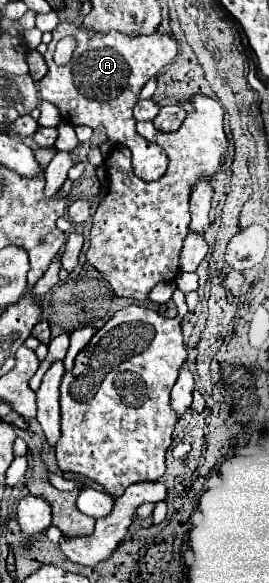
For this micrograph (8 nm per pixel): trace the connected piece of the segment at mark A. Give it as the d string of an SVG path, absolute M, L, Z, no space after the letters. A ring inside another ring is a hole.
M60 23L52 31L52 41L44 55L48 73L38 83L40 95L44 101L50 101L58 107L64 123L88 125L92 129L104 125L110 143L122 143L132 151L134 173L144 181L156 181L164 175L168 167L168 159L156 143L150 143L136 133L132 107L136 105L138 101L136 97L140 89L146 85L146 81L158 75L166 65L170 65L176 53L178 53L176 41L162 31L156 31L148 37L146 35L130 37L118 31L86 35L86 31L74 23ZM62 37L74 37L76 49L70 63L56 65L52 55L56 43Z

